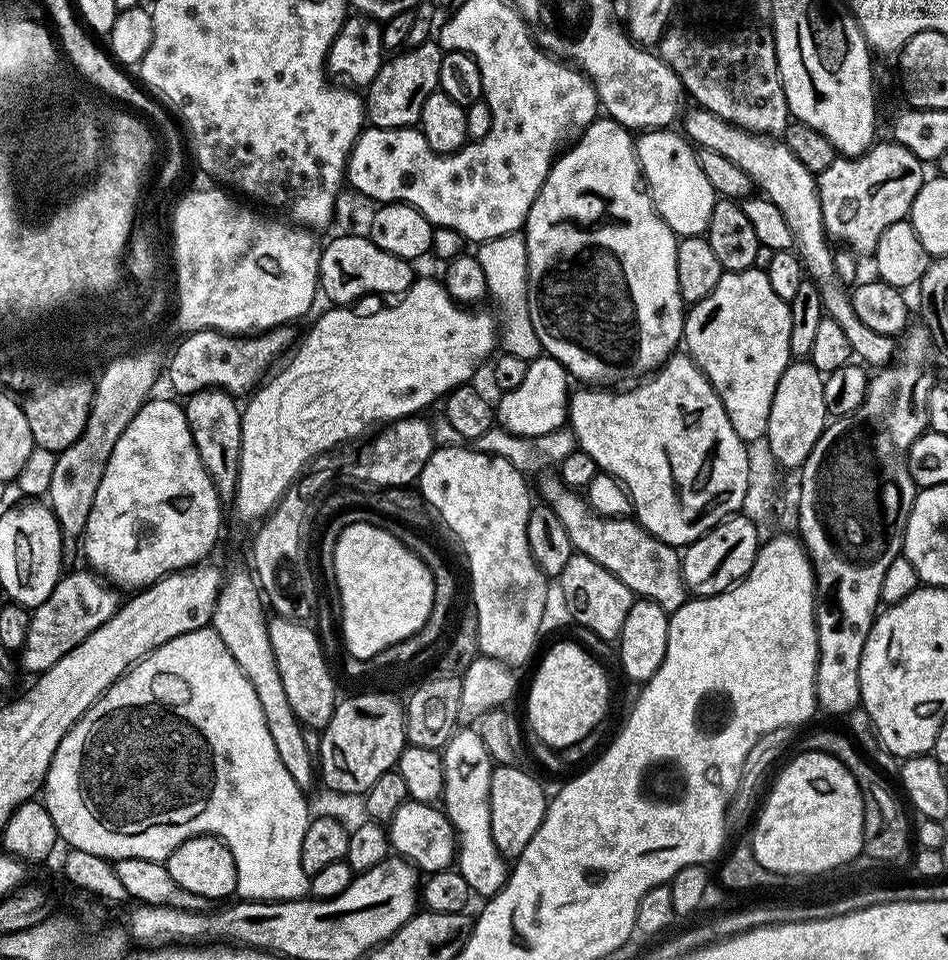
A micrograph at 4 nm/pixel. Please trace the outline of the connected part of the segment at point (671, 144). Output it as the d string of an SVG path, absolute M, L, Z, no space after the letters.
M671 127L654 128L639 133L636 157L640 163L643 183L652 198L656 213L670 226L677 237L704 236L710 226L711 212L717 202L714 186L700 165L697 149L687 136Z

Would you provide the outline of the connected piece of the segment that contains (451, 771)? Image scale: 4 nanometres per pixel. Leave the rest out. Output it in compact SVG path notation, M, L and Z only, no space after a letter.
M466 726L457 729L442 750L443 794L442 810L456 831L456 868L466 880L473 895L492 899L508 881L510 871L507 859L494 844L490 831L489 790L494 762L486 750L477 729Z

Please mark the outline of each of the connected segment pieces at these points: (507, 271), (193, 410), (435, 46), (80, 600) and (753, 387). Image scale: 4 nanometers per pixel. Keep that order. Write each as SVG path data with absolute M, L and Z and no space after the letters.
M513 234L510 236L499 236L493 240L485 240L475 249L474 255L477 262L482 266L482 271L486 274L486 286L488 296L496 299L500 303L500 308L505 312L504 320L502 316L502 348L504 352L514 354L523 360L535 360L541 355L540 340L534 334L534 326L528 317L528 259L526 258L526 242L523 235Z
M204 388L201 392L193 392L182 404L194 446L198 450L198 458L202 458L202 466L224 502L231 501L236 495L242 442L242 408L232 400L235 400L233 393L225 392L223 388Z
M435 39L413 48L405 47L389 55L378 70L374 82L366 89L366 120L374 128L411 128L419 125L426 98L440 87L438 70L445 49Z
M91 570L83 571L65 571L54 586L50 598L46 598L46 602L42 602L37 608L31 609L28 633L18 652L21 669L24 667L26 671L32 672L31 674L46 671L50 666L54 666L54 662L58 662L58 658L70 654L70 650L74 650L78 642L94 634L94 630L102 626L102 622L106 622L120 609L121 593L103 576Z
M755 266L741 272L725 271L718 278L718 286L714 286L706 298L687 309L682 344L687 355L714 386L726 410L726 418L730 418L730 426L734 426L734 434L746 442L767 436L770 406L774 402L774 390L778 390L778 378L782 378L786 366L793 359L790 350L790 304L774 294L767 271Z

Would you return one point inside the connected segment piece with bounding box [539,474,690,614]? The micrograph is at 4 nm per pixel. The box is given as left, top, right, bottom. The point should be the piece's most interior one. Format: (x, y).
(651, 569)

